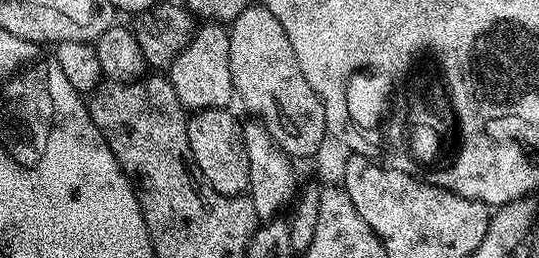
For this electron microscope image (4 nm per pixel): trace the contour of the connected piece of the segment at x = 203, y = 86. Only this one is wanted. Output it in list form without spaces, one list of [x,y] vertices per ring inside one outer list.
[[[202,22],[194,30],[193,40],[167,68],[167,78],[175,89],[175,97],[179,97],[186,112],[196,113],[216,107],[228,108],[229,102],[235,99],[228,30],[220,23]]]

